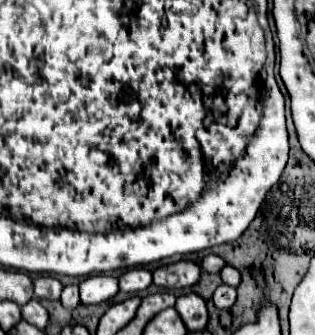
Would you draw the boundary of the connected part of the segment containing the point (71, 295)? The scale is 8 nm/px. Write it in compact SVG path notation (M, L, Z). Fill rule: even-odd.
M67 285L67 287L63 287L61 303L63 303L63 307L67 307L67 309L75 309L75 307L79 305L79 287L77 287L77 285Z

